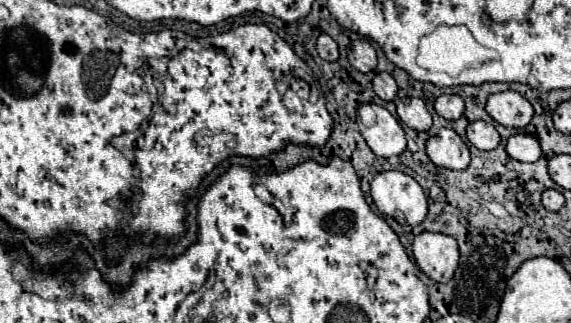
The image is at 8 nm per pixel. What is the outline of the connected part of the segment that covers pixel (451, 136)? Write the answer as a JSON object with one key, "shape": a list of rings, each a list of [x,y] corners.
{"shape":[[[441,128],[425,142],[427,156],[435,166],[463,170],[469,164],[469,148],[453,128]]]}

